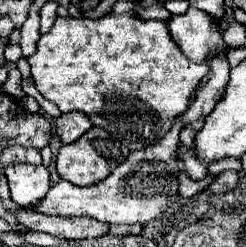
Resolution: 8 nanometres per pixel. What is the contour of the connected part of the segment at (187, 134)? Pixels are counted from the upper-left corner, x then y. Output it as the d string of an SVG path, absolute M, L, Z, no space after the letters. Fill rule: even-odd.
M198 119L198 121L194 121L192 125L188 125L188 127L180 133L182 143L184 143L190 151L194 151L194 133L198 133L198 129L202 129L202 125L204 125L204 119Z

